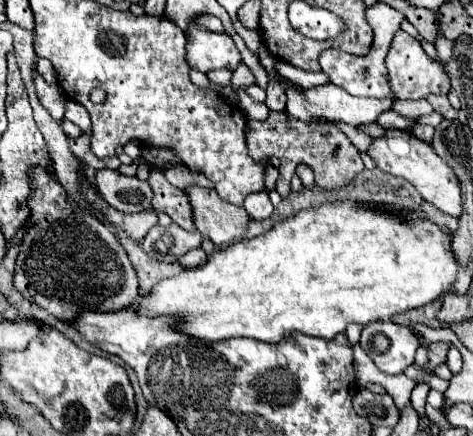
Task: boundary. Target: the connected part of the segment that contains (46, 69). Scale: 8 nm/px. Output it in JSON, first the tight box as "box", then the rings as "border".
{"box":[37,59,57,85],"border":[[[37,59],[37,71],[45,79],[45,83],[49,83],[49,85],[55,85],[57,83],[55,69],[53,69],[53,65],[47,59]]]}

